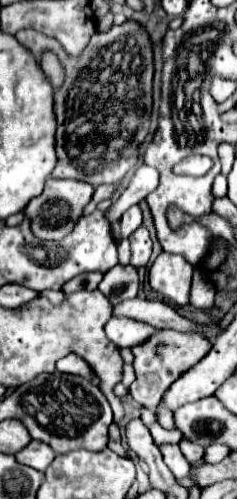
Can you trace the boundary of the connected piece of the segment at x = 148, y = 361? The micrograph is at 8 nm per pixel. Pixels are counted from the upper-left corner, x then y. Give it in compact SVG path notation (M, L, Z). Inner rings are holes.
M158 329L150 339L146 339L140 345L132 347L134 355L134 371L136 371L136 381L134 381L134 401L140 403L142 407L156 409L162 391L170 387L174 379L178 379L184 371L194 367L208 351L212 343L200 335L200 333L178 333L172 329Z

